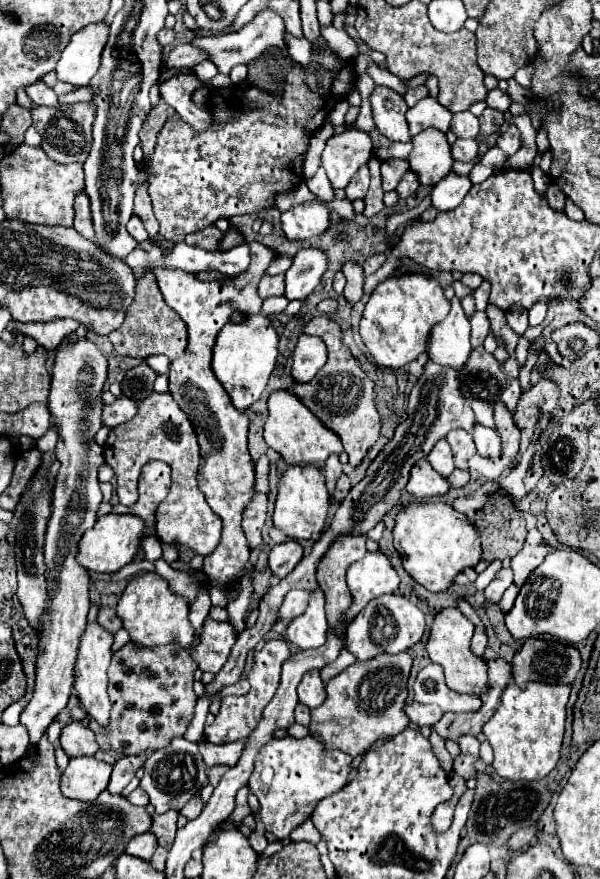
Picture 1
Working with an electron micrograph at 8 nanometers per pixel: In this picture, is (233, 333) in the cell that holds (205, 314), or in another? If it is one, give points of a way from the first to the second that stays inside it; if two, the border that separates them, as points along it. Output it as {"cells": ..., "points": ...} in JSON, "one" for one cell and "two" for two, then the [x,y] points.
{"cells":"two","points":[[230,321],[218,332],[218,337],[213,347],[213,358],[211,359],[211,369],[223,387]]}

